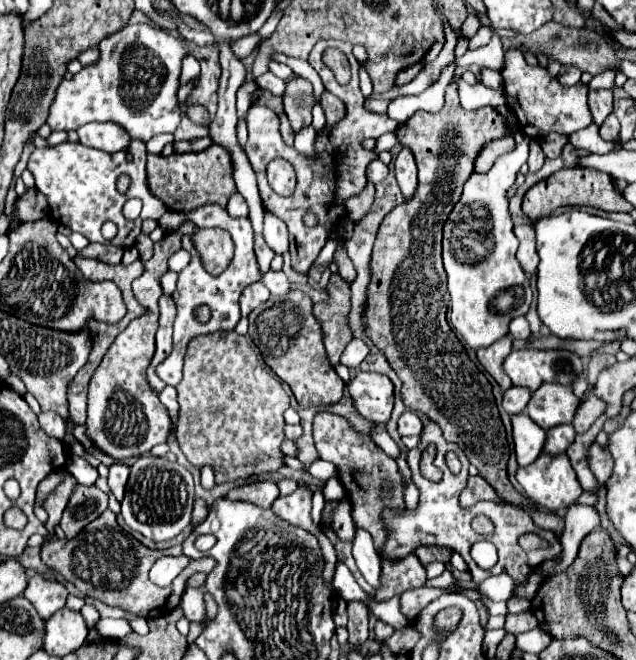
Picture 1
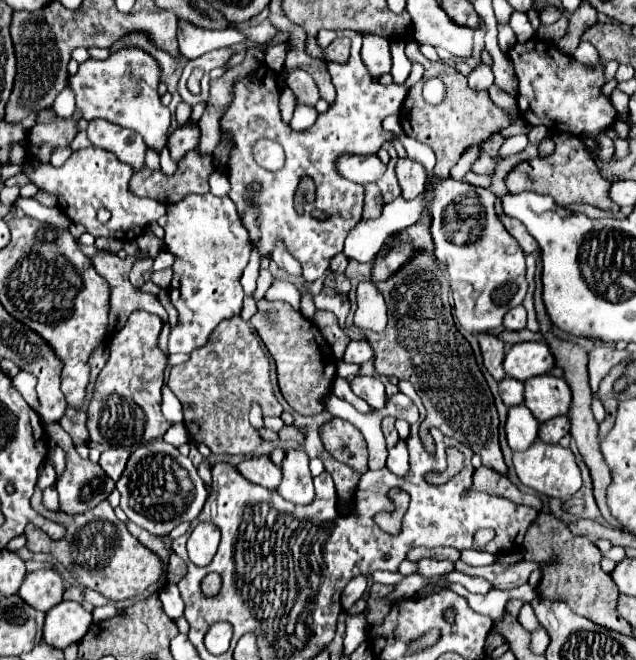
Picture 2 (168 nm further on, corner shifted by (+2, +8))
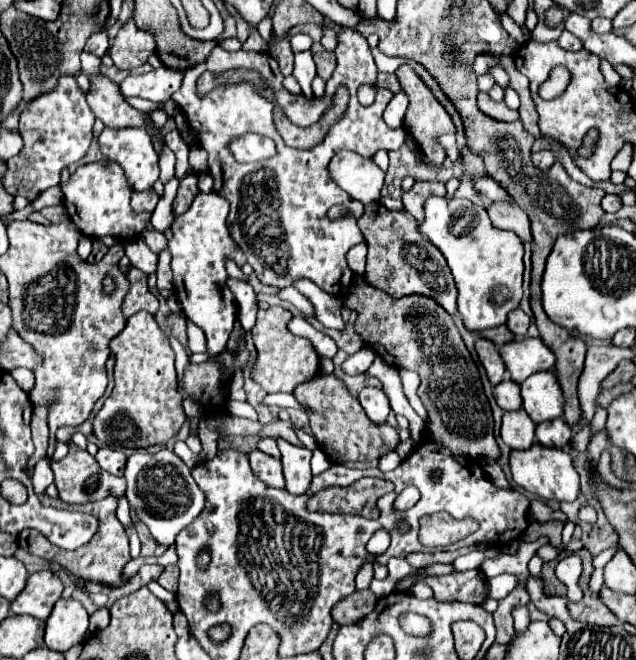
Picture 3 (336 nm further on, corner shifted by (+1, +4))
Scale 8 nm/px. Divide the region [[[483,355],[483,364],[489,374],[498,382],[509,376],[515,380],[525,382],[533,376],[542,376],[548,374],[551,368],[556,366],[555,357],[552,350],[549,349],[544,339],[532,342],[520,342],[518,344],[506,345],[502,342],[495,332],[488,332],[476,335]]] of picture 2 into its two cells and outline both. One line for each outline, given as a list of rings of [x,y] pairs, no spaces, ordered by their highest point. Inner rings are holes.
[[[488,332],[476,335],[481,347],[483,355],[483,364],[487,368],[489,374],[498,382],[506,377],[503,368],[504,351],[506,351],[506,343],[502,342],[495,332]]]
[[[541,339],[508,345],[502,365],[506,376],[525,382],[533,376],[548,374],[556,361],[547,342]]]

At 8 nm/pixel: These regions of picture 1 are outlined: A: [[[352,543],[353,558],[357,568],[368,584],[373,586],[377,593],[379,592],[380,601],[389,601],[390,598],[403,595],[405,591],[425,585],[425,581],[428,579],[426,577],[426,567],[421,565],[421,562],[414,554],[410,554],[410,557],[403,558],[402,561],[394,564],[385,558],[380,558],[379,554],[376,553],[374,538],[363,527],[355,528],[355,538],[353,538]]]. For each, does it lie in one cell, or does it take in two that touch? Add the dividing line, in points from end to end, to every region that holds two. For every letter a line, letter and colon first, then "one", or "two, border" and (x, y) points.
A: two, border (380, 558), (381, 584), (376, 591)

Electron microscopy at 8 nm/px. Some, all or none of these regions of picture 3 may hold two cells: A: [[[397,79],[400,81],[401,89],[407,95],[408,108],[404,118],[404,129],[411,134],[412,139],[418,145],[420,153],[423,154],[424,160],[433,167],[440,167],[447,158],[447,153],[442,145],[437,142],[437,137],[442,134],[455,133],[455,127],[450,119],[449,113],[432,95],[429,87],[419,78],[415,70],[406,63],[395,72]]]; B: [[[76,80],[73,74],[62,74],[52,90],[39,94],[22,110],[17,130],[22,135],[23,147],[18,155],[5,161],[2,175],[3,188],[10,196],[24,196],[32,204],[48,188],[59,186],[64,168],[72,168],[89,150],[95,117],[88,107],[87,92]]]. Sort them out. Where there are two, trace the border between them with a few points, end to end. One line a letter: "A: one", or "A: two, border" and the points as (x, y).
A: one
B: one

